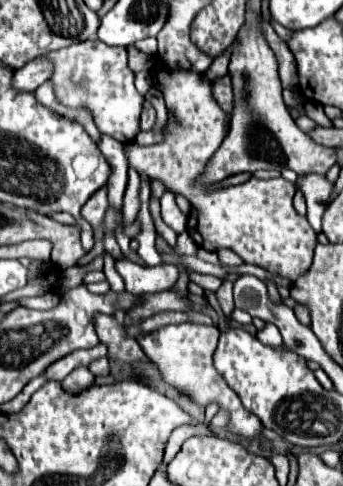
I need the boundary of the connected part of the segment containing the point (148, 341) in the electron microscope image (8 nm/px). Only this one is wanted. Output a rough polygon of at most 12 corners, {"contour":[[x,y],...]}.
{"contour":[[218,327],[138,333],[162,379],[200,407],[218,403],[226,429],[262,437],[262,423],[212,365]]}

